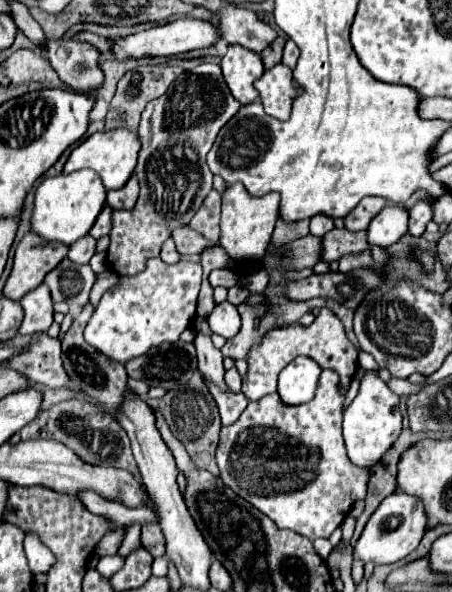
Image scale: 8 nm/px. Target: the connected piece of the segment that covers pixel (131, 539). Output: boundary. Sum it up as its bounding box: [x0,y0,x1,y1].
[119,524,143,556]

